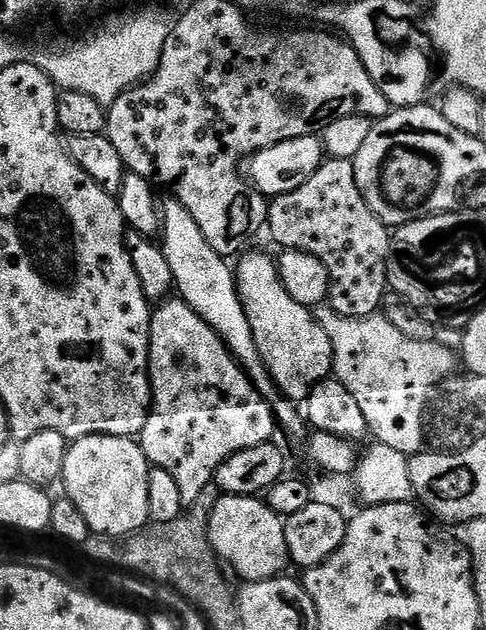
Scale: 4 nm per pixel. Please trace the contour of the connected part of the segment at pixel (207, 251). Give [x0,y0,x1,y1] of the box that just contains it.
[160,197,272,392]

